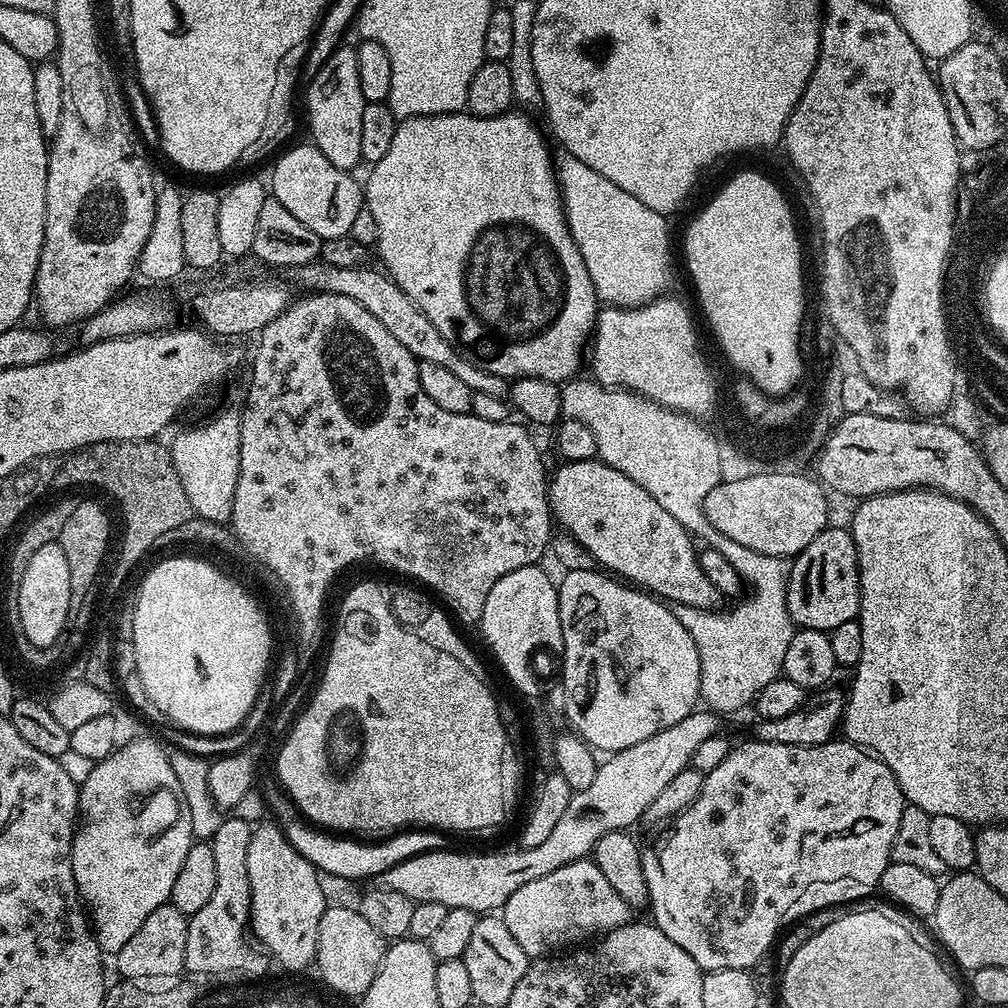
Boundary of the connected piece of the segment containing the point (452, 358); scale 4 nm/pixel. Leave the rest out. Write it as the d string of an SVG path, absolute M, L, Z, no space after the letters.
M313 262L303 264L300 268L295 269L294 275L298 283L309 290L311 293L329 292L330 294L342 294L346 298L354 298L354 302L359 302L364 309L370 310L406 350L418 362L435 362L437 366L443 366L445 370L450 370L466 386L470 386L472 393L481 392L482 394L494 394L495 396L507 397L510 392L510 380L507 376L490 374L482 366L478 366L476 361L468 359L460 349L456 348L442 334L438 334L438 326L422 314L422 310L412 301L407 294L392 281L392 277L387 272L376 266L367 266L363 268L339 268L338 266L328 265L323 262Z

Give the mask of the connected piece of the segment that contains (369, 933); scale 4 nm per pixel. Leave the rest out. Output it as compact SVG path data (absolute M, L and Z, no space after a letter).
M325 907L322 922L318 922L315 967L320 967L320 976L336 992L344 996L363 997L364 991L374 982L386 951L384 937L362 918L355 907Z

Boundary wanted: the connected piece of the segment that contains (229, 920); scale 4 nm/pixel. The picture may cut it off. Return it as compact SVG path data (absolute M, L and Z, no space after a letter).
M237 814L221 819L210 843L214 850L214 870L218 879L214 885L214 894L193 916L188 917L186 930L186 958L184 972L200 977L203 971L216 971L234 963L240 967L254 963L254 956L248 953L248 944L244 941L250 932L250 874L246 870L246 854L250 854L250 838L253 825Z

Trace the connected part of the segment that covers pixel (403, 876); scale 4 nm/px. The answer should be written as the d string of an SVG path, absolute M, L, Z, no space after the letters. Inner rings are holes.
M693 710L689 716L682 718L682 722L674 722L674 726L666 726L666 730L658 730L650 738L642 738L642 742L634 742L634 746L626 746L626 750L611 753L608 760L597 767L594 778L586 790L573 792L570 806L562 813L562 819L554 825L554 830L542 842L542 846L522 848L513 847L513 852L448 852L437 850L423 852L417 856L406 858L394 866L381 872L378 880L381 885L390 890L398 890L398 894L406 894L416 904L422 902L442 902L442 906L450 908L465 908L477 914L492 914L503 909L505 902L514 894L514 890L522 890L526 882L534 882L534 878L542 878L575 860L591 857L598 838L608 832L623 832L631 829L645 819L650 802L662 794L662 790L677 774L682 774L684 768L692 763L694 750L706 742L706 738L717 735L721 731L721 717L711 710Z

